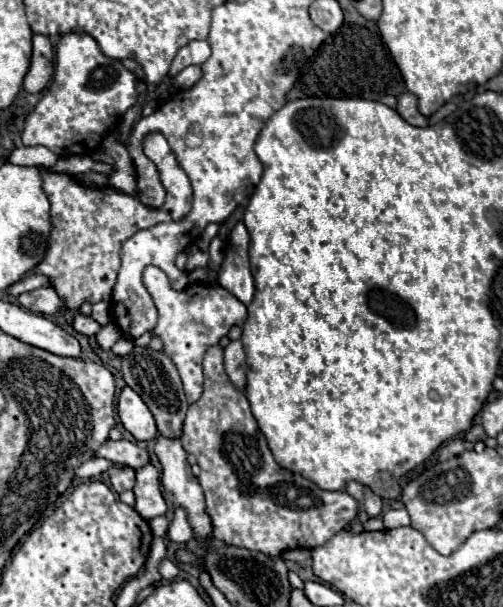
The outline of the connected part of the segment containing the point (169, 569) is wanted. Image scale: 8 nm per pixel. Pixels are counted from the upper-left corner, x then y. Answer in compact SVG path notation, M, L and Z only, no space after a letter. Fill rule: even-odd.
M168 558L162 560L162 564L160 564L160 574L162 574L164 580L174 580L174 578L178 576L178 572L180 572L180 570L178 570L178 566L176 566L174 562L170 562Z

